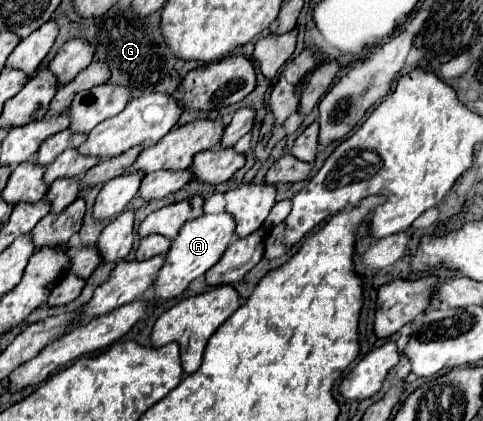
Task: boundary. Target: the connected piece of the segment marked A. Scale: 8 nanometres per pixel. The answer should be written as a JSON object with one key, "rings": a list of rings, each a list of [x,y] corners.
{"rings":[[[220,212],[220,214],[204,214],[200,218],[194,218],[190,222],[186,222],[178,236],[172,240],[172,246],[164,258],[164,264],[154,280],[152,292],[148,294],[148,302],[152,306],[158,306],[166,300],[172,300],[176,296],[180,296],[192,280],[196,280],[198,276],[204,276],[206,270],[210,270],[220,256],[224,254],[224,250],[236,240],[234,236],[234,218],[228,212]]]}

